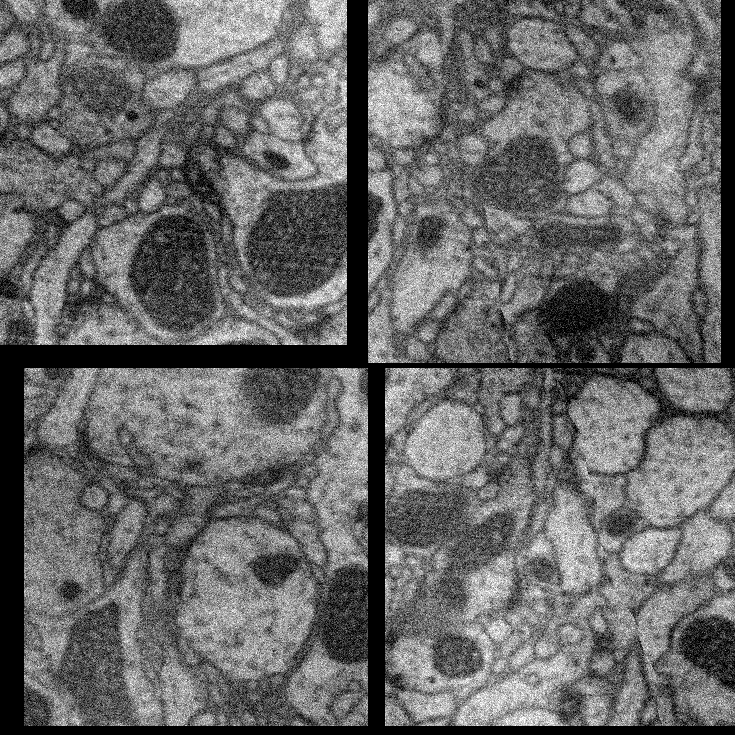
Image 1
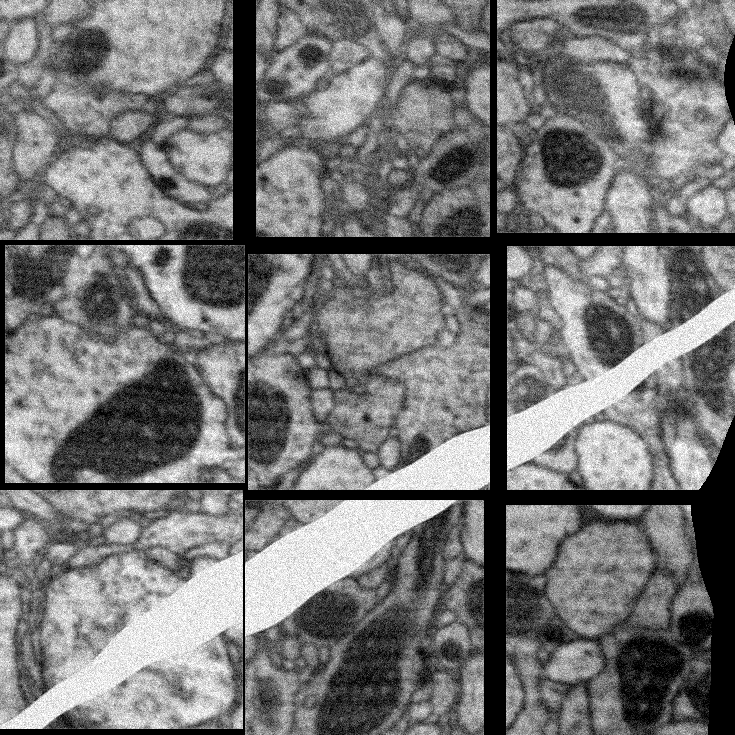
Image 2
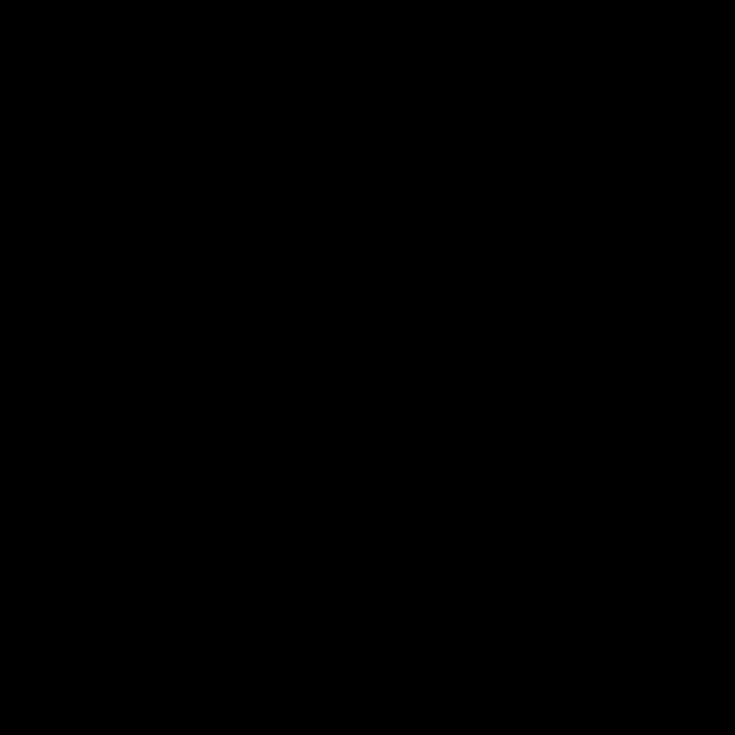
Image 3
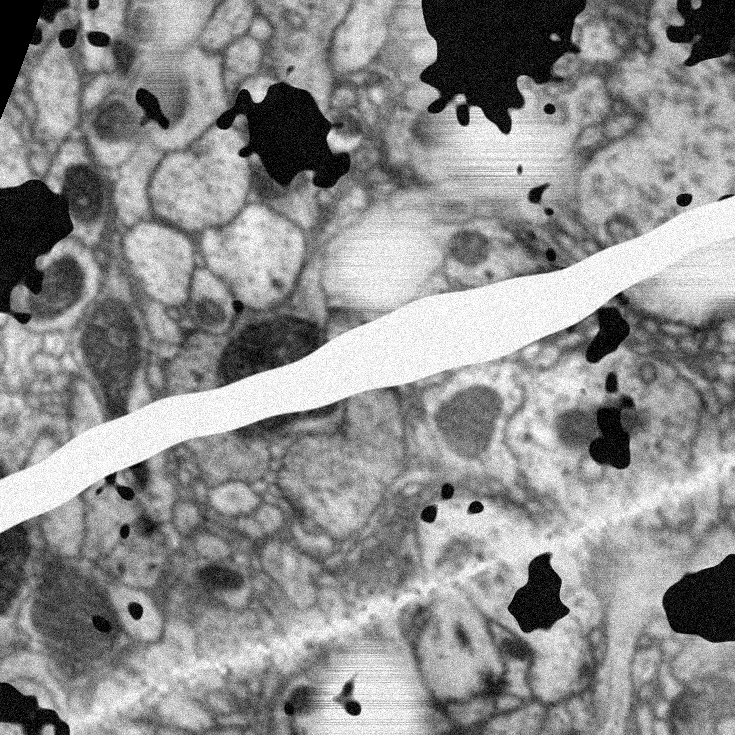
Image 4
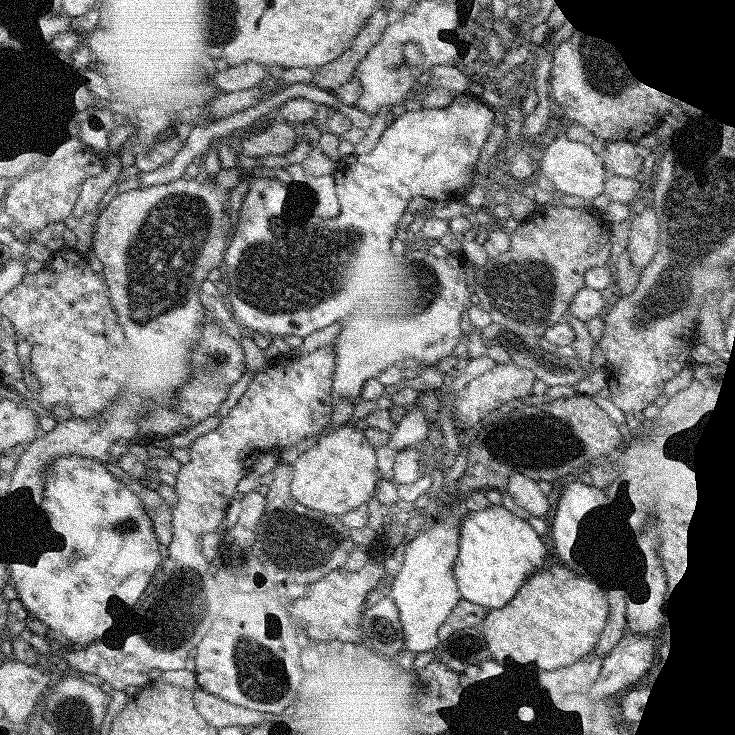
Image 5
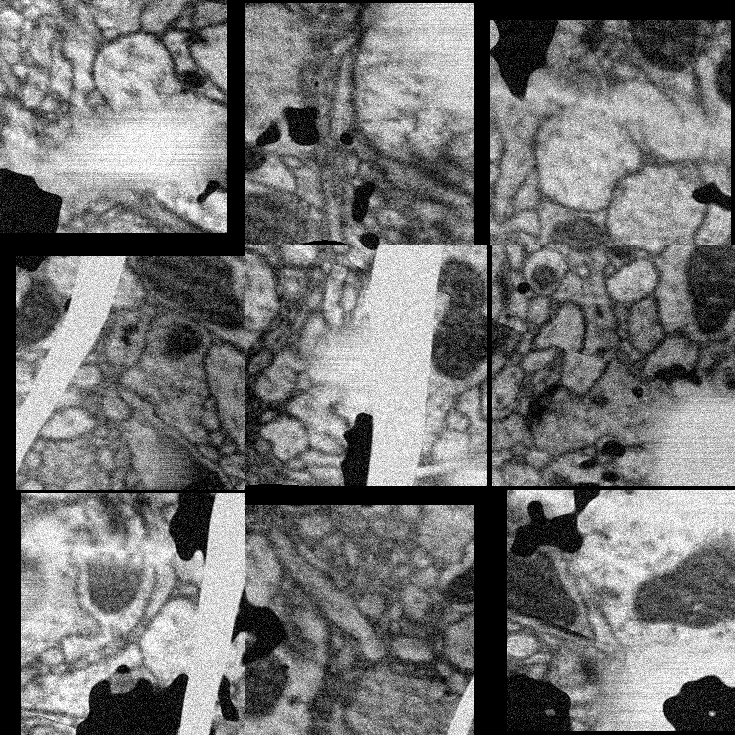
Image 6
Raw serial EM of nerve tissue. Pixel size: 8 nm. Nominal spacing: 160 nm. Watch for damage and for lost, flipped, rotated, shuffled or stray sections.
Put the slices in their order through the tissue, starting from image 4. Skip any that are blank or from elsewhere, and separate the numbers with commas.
4, 6, 2, 1, 5

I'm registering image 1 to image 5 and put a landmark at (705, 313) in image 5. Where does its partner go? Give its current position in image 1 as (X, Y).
(702, 133)

